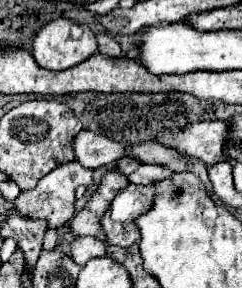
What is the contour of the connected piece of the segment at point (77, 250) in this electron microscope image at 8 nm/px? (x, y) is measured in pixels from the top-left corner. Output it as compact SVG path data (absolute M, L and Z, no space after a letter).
M83 236L71 242L71 258L77 264L85 266L91 258L99 256L105 256L105 244L101 244L101 240L95 240L93 236Z

